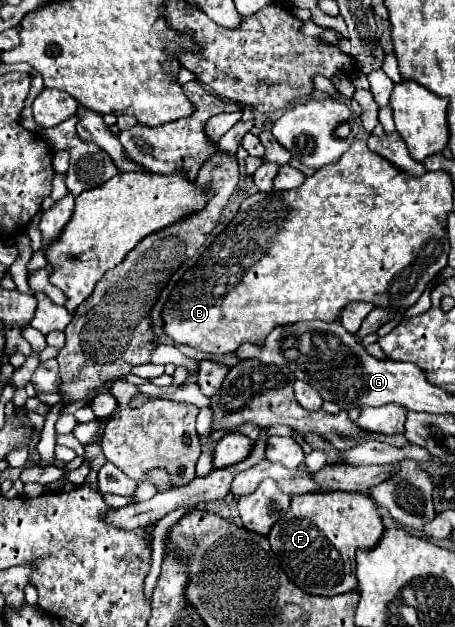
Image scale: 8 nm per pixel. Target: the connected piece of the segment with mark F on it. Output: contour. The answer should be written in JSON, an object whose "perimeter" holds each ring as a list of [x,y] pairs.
{"perimeter":[[[367,493],[293,495],[289,511],[269,531],[269,543],[287,577],[311,595],[341,595],[357,587],[355,551],[369,549],[383,535],[383,521]]]}

